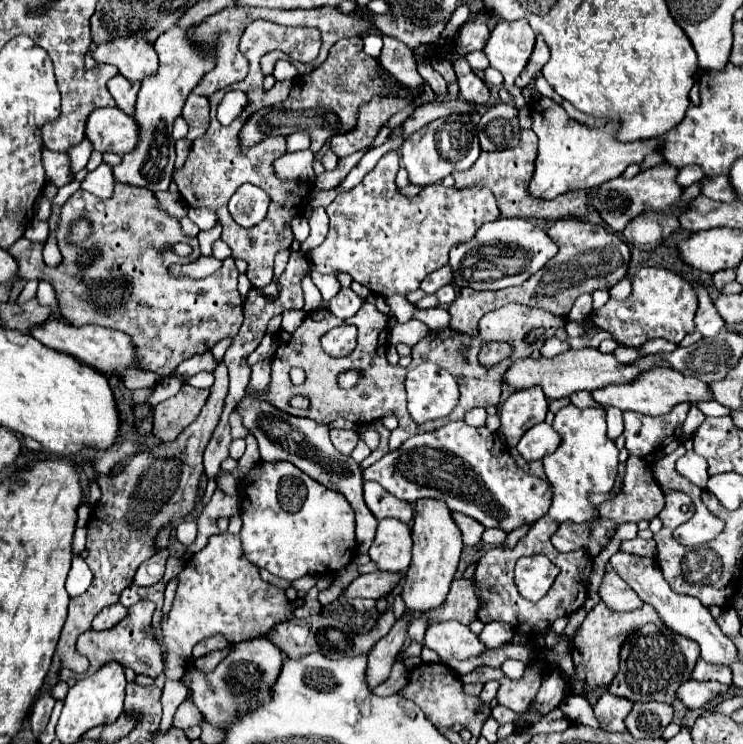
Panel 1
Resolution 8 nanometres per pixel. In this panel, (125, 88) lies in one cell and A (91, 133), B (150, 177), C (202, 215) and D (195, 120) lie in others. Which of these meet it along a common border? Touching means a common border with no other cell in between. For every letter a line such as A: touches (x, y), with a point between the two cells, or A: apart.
A: touches (122, 111)
B: touches (136, 98)
C: apart
D: apart

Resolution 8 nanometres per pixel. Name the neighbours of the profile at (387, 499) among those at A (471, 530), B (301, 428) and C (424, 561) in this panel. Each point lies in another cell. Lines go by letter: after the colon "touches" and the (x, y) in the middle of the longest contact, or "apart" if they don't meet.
A: apart
B: touches (366, 503)
C: touches (413, 514)

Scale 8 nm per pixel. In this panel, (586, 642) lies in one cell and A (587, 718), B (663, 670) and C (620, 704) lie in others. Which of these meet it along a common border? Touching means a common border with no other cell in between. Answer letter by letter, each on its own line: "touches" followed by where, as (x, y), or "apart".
A: touches (583, 697)
B: touches (624, 641)
C: touches (600, 696)

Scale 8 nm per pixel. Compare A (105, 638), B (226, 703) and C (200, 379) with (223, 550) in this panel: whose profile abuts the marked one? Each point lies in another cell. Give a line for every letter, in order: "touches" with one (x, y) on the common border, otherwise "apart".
A: touches (163, 664)
B: touches (246, 640)
C: apart

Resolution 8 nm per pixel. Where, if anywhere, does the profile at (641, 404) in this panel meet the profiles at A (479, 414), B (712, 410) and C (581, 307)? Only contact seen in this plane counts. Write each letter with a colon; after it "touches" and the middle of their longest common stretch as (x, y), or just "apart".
A: apart
B: touches (700, 401)
C: apart

